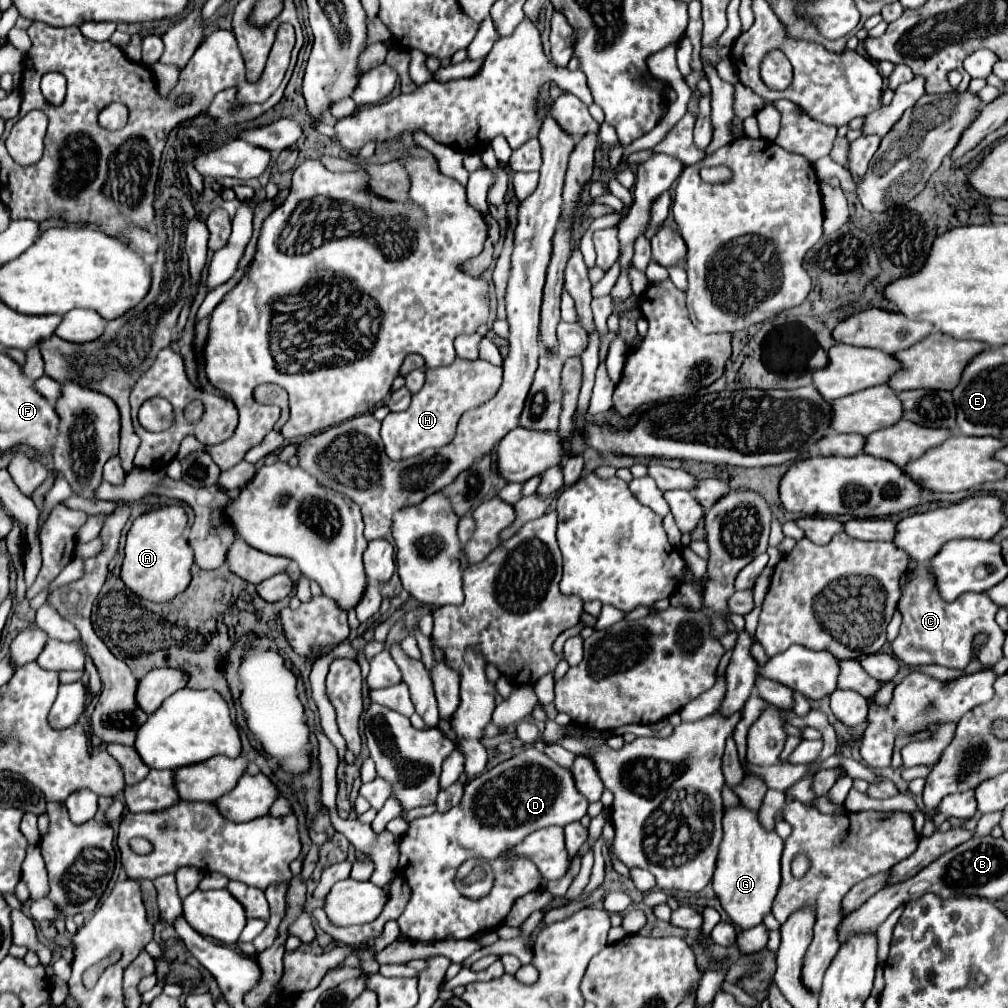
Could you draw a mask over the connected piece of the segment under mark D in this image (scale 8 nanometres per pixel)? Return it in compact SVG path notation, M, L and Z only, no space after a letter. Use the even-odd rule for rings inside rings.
M526 744L516 756L498 764L496 768L476 776L472 782L466 784L462 802L458 806L450 808L446 814L434 812L426 818L412 820L406 836L400 838L400 860L406 860L406 866L400 872L412 888L412 898L406 910L402 912L402 916L398 918L400 932L410 940L420 940L420 942L438 942L448 938L468 940L468 938L474 938L476 934L492 932L504 922L512 904L518 898L522 898L528 892L544 888L544 878L534 866L534 862L526 856L508 858L506 856L508 850L518 846L528 834L540 828L566 826L570 822L580 820L586 814L586 810L588 810L588 800L582 798L582 794L578 794L572 772L552 762L544 752L538 752L532 744ZM472 858L486 860L494 872L492 890L478 900L470 900L462 896L462 892L454 884L454 876L458 868Z

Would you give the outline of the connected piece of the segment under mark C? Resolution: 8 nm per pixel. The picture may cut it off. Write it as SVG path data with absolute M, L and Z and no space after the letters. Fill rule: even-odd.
M918 564L914 576L908 576L908 586L898 602L898 610L902 614L902 626L898 638L892 642L892 654L908 666L938 664L964 670L972 660L972 638L978 632L990 636L988 644L980 648L978 660L994 666L1002 658L1004 632L994 620L998 606L986 594L962 594L958 602L942 602L942 598L934 594L934 582L930 582L930 570L926 564Z

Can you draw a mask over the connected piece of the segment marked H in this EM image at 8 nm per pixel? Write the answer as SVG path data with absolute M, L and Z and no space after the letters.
M456 358L452 362L452 366L444 366L438 370L426 370L426 382L424 388L416 394L412 394L412 402L404 412L390 412L384 420L382 420L382 442L386 446L386 454L390 458L410 458L414 454L420 454L426 448L440 448L452 442L454 432L456 432L456 424L460 420L460 416L472 408L482 406L484 402L488 402L500 388L502 384L502 368L500 366L492 366L486 360L460 360Z

